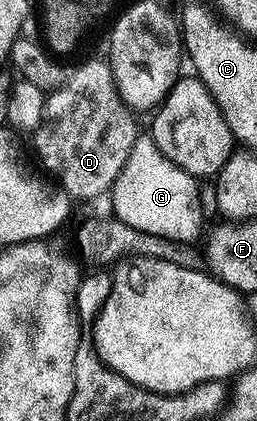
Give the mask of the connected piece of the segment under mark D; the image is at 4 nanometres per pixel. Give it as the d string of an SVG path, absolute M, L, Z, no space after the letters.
M91 60L66 77L61 88L46 97L44 118L33 134L35 148L42 164L59 181L70 197L95 198L111 188L123 168L127 156L139 135L132 111L122 102L114 85L113 72L104 60Z

